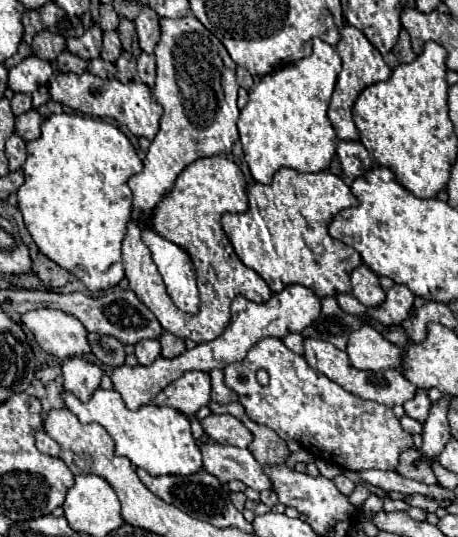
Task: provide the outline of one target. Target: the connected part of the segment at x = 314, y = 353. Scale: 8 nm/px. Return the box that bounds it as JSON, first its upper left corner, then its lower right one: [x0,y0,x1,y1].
[303,336,417,406]

